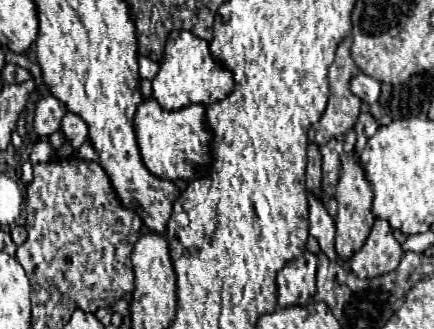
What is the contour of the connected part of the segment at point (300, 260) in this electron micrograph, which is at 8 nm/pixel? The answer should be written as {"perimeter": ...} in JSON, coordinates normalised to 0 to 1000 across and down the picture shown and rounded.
{"perimeter":[[[700,760],[636,839],[645,930],[700,930],[728,888],[728,778]]]}

